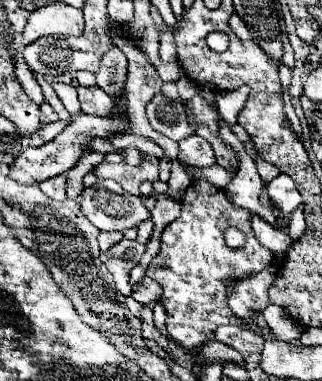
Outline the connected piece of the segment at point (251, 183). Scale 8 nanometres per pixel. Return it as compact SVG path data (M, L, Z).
M220 121L220 139L224 143L228 143L238 159L240 159L240 167L238 167L238 173L236 177L228 183L226 187L226 195L228 199L238 205L238 207L244 207L252 213L266 213L266 209L258 203L258 195L264 187L258 171L256 171L256 165L254 165L254 159L250 159L250 155L244 151L244 145L242 141L232 133L230 125L226 121Z

